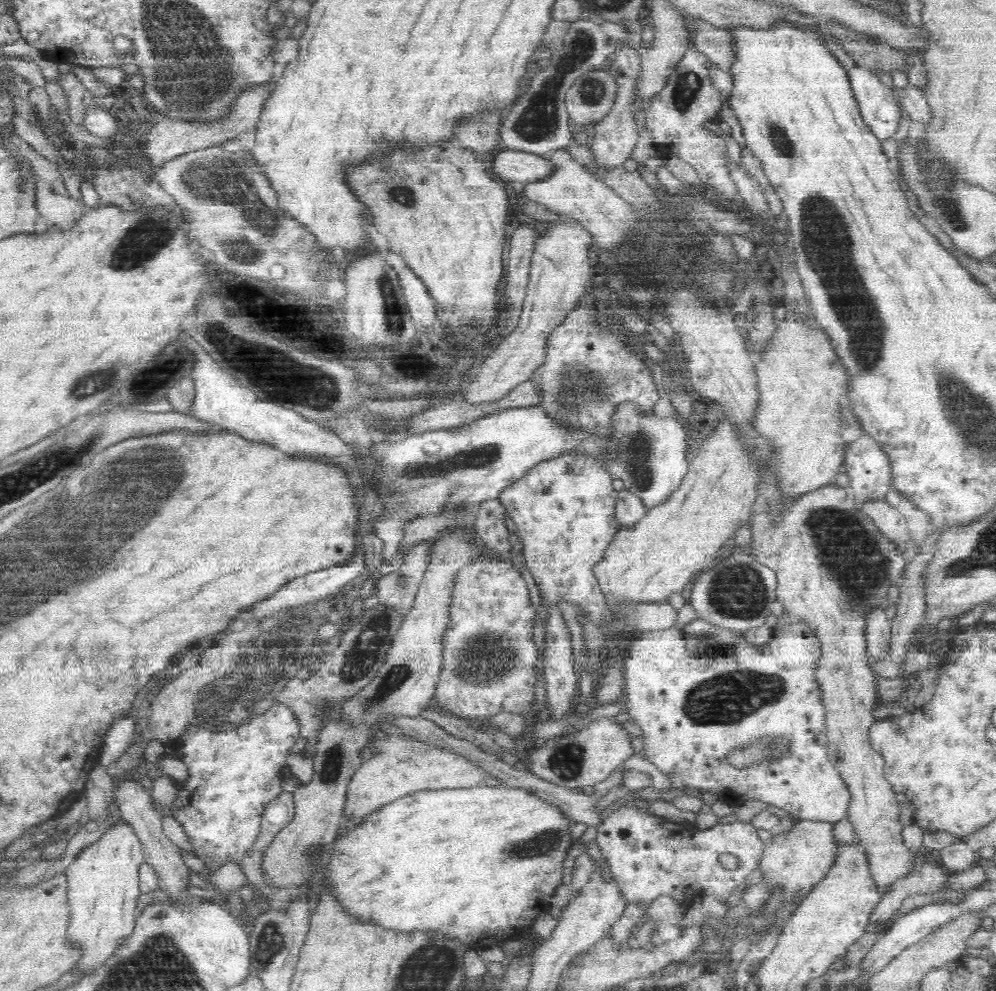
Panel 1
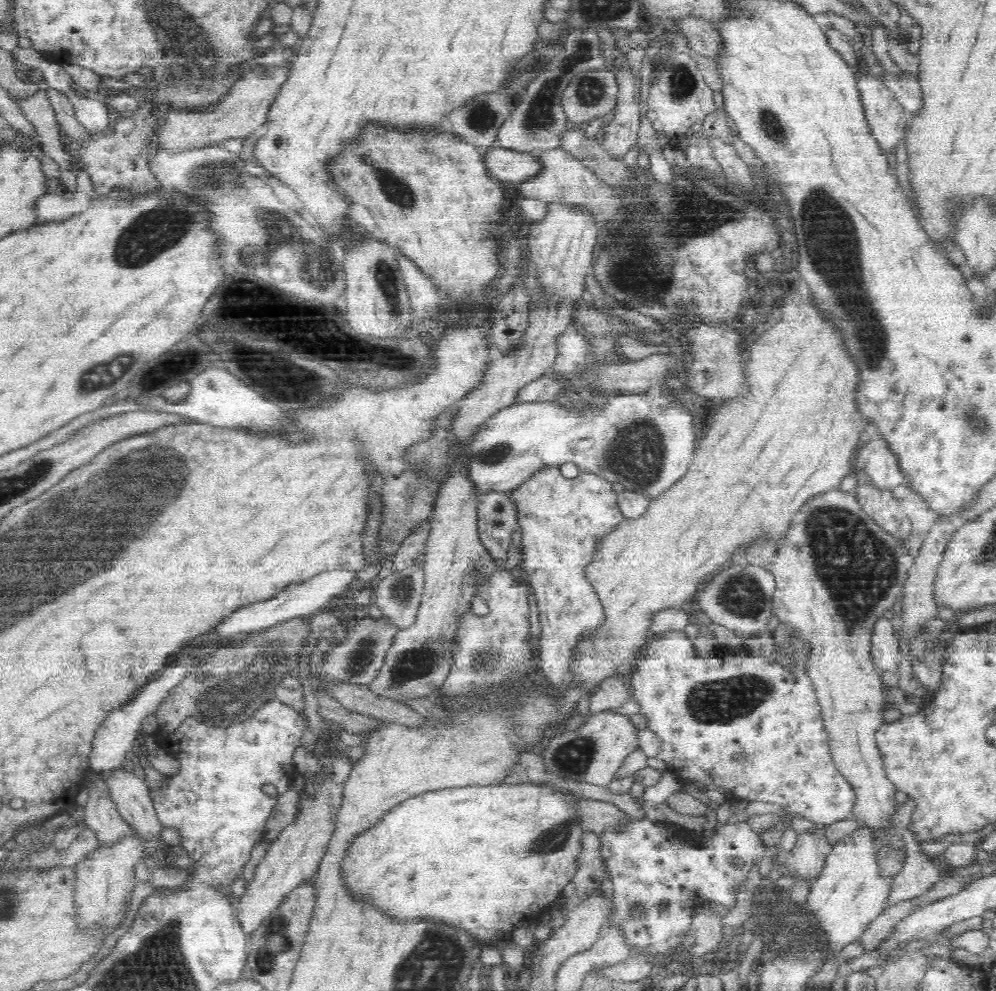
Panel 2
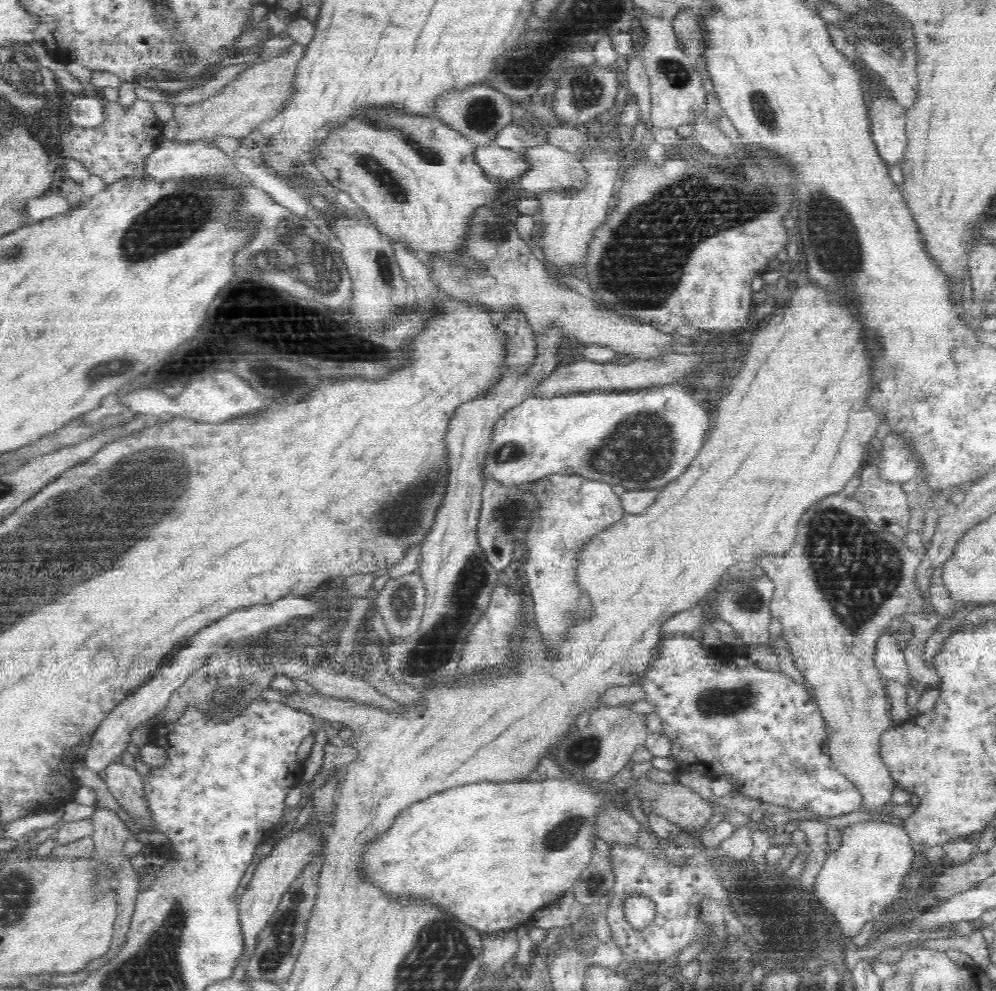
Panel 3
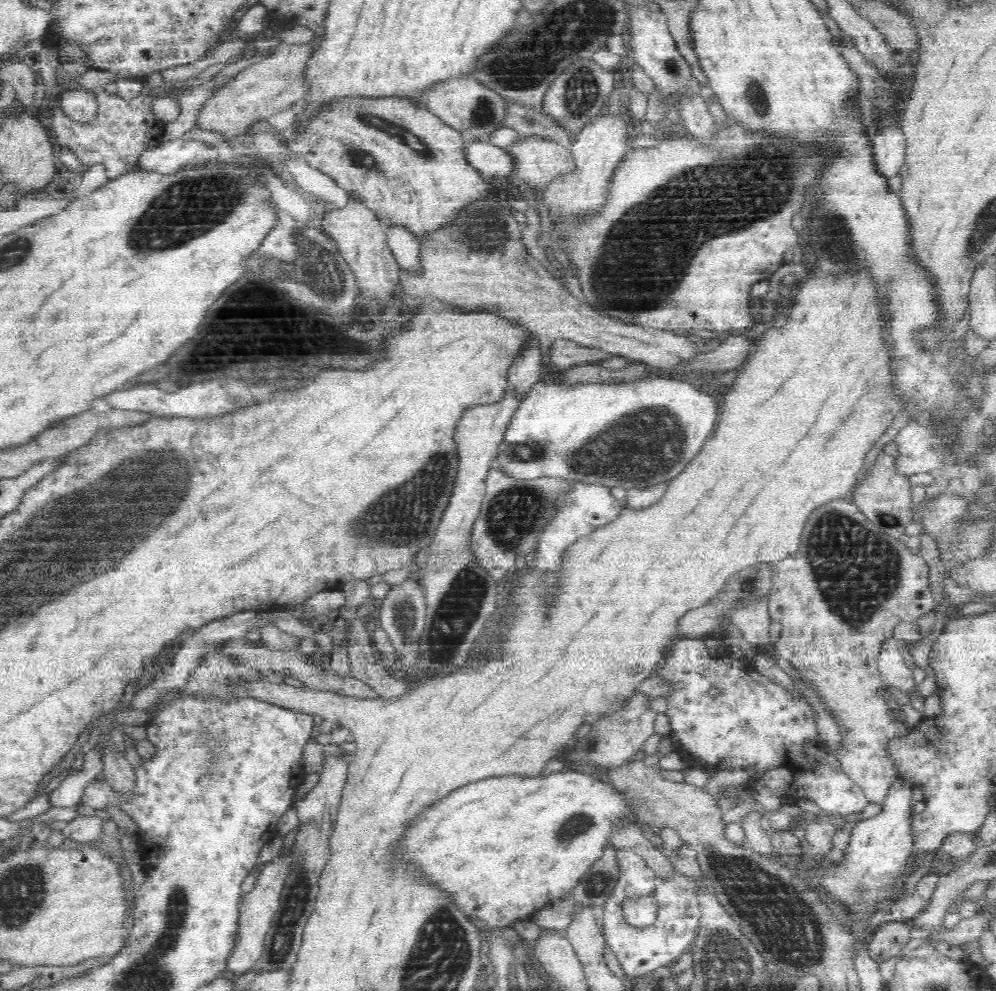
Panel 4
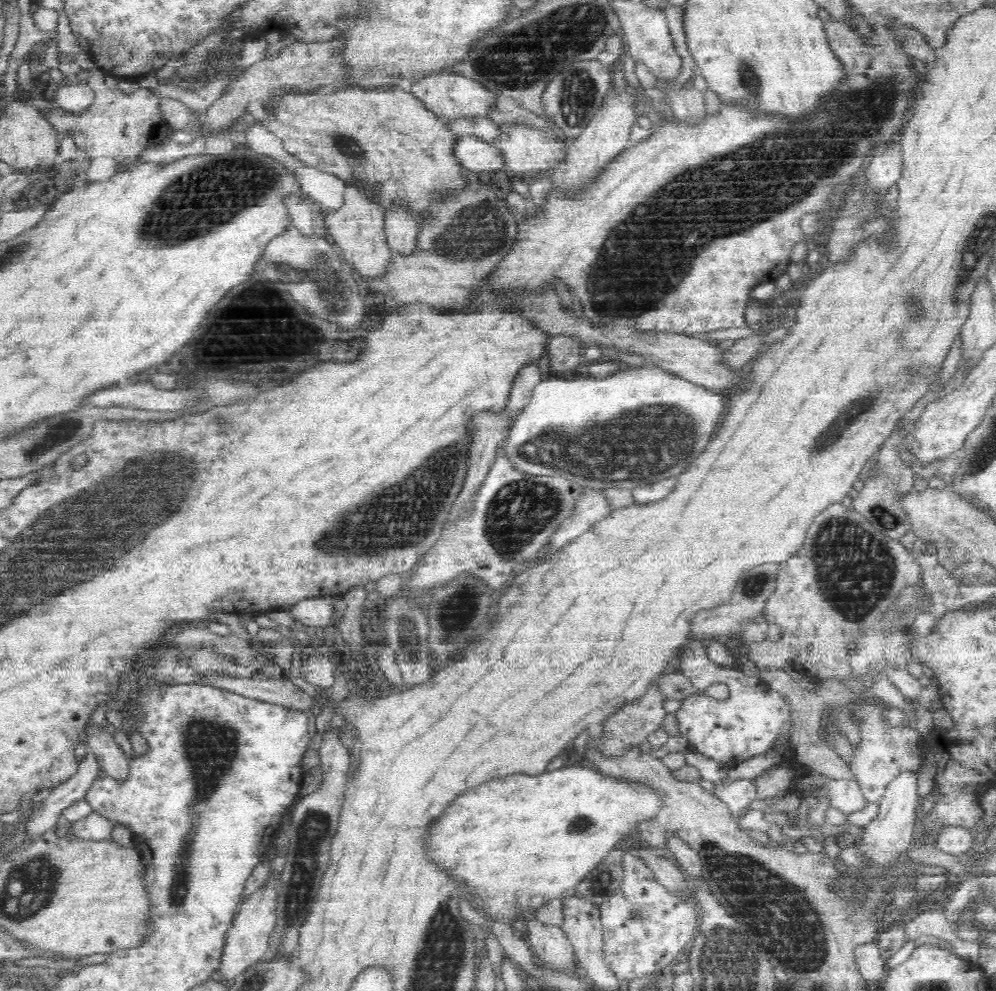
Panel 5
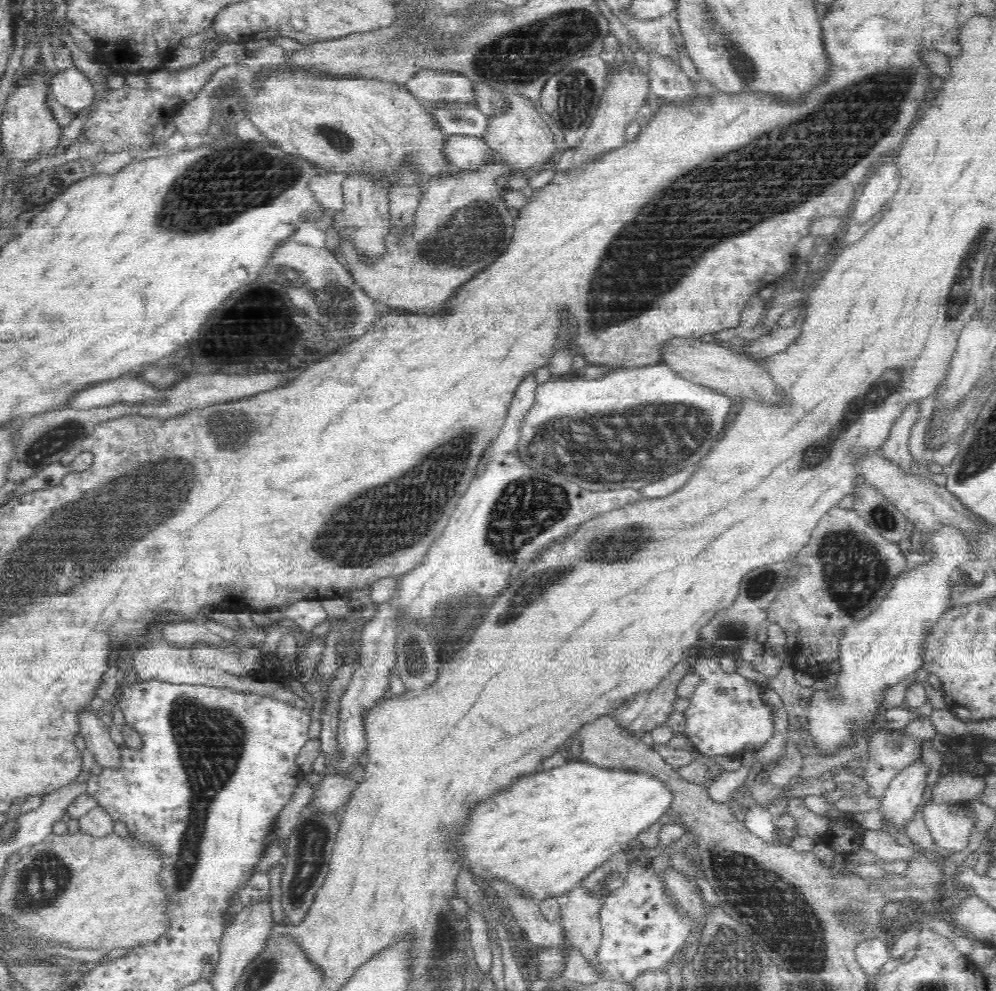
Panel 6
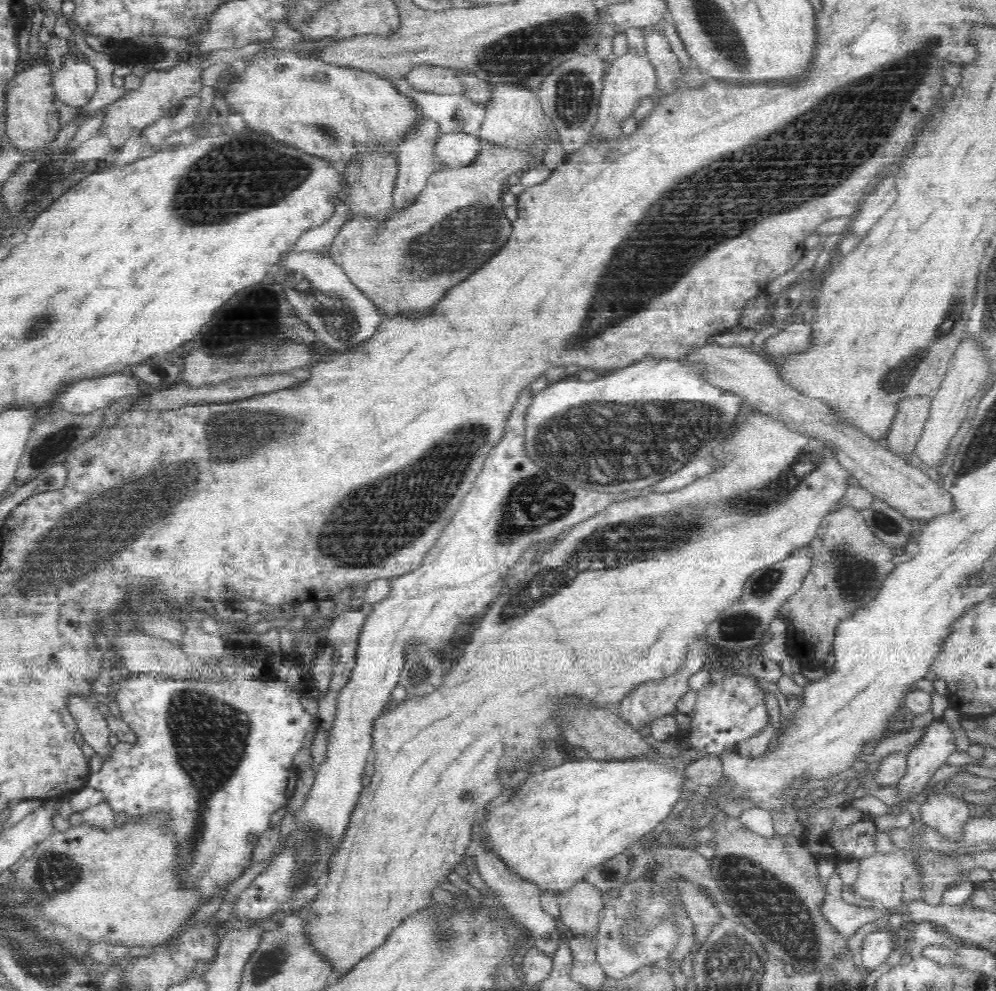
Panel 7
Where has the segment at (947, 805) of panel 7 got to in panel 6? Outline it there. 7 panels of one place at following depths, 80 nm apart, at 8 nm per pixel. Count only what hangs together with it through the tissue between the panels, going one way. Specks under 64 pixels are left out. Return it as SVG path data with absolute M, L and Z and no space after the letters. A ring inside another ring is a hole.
M927 803L922 807L923 819L936 850L948 854L960 852L968 846L970 834L974 832L974 820L968 817L952 817L944 810L944 803Z

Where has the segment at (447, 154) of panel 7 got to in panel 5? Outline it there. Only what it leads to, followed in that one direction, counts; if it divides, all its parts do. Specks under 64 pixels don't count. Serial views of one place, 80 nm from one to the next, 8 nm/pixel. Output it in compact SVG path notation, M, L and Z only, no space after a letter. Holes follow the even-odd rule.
M463 136L456 145L455 155L460 164L482 179L490 172L505 170L506 159L501 150L477 136Z

